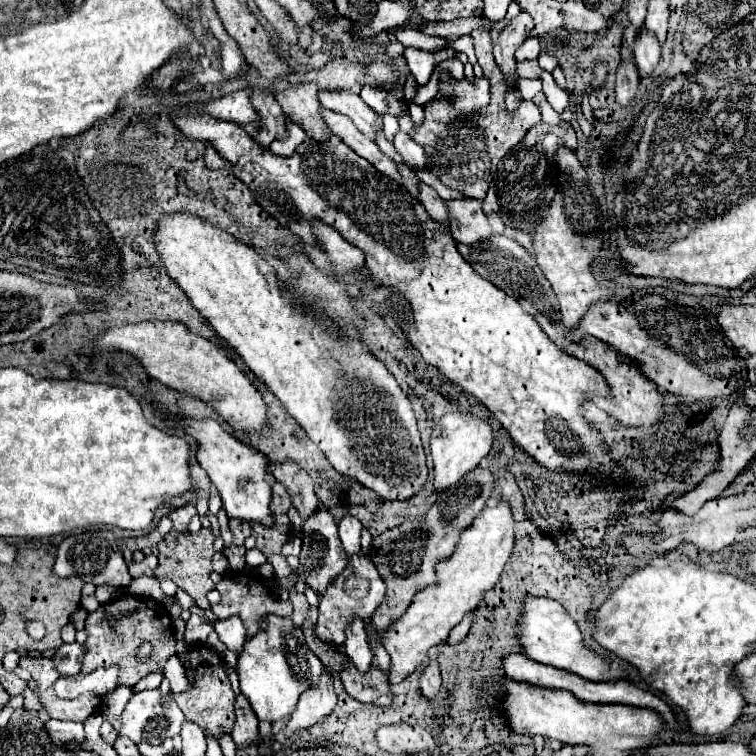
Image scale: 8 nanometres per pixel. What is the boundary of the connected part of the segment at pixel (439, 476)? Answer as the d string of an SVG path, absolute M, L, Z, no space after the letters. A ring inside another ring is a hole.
M448 412L438 426L432 430L430 438L430 452L434 462L434 484L436 488L444 490L452 484L456 484L462 476L466 476L472 468L480 464L480 460L490 452L492 448L492 428L486 420L478 416L462 416L460 412Z

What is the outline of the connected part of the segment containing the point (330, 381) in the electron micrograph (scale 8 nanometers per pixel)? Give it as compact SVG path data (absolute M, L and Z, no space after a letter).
M162 214L152 232L152 242L168 276L178 282L192 306L214 326L218 336L240 354L258 380L284 404L288 414L306 430L308 438L326 454L336 472L354 478L374 490L382 500L390 502L410 500L424 486L428 466L414 410L396 378L370 350L362 348L356 340L340 340L328 320L302 314L302 310L294 306L294 298L278 288L274 268L256 248L238 242L234 236L218 230L218 226L196 214Z

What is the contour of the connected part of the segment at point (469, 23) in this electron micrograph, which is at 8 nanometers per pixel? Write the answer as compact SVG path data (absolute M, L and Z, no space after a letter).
M480 16L480 18L458 18L454 22L444 22L444 26L446 26L444 36L448 36L450 40L456 40L462 34L470 34L476 26L492 28L492 22L488 22L486 16Z

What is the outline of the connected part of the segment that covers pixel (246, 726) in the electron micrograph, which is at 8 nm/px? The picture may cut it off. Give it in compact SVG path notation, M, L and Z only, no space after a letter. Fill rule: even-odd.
M242 694L236 698L236 724L230 736L238 752L244 746L254 746L258 740L258 718Z

